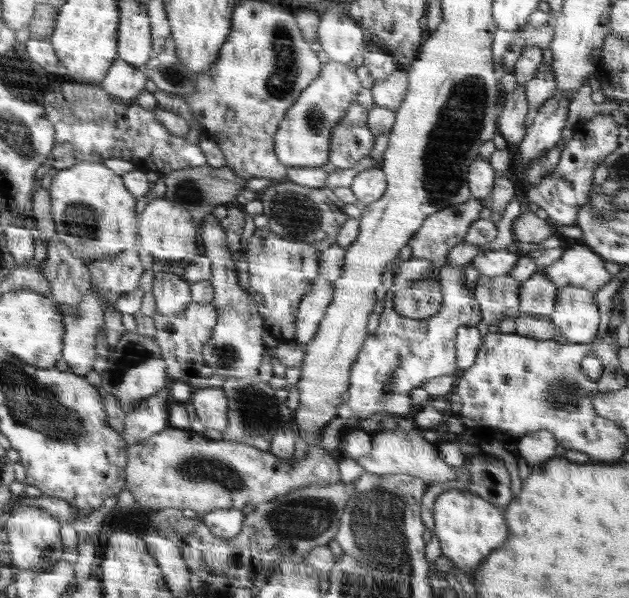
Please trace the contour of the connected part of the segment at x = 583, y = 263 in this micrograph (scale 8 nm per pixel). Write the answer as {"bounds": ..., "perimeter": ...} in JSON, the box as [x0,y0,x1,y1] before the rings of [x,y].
{"bounds":[539,244,611,292],"perimeter":[[[581,244],[566,249],[555,263],[539,269],[539,272],[549,276],[556,291],[565,286],[579,286],[597,292],[611,279],[605,268],[605,260]]]}

